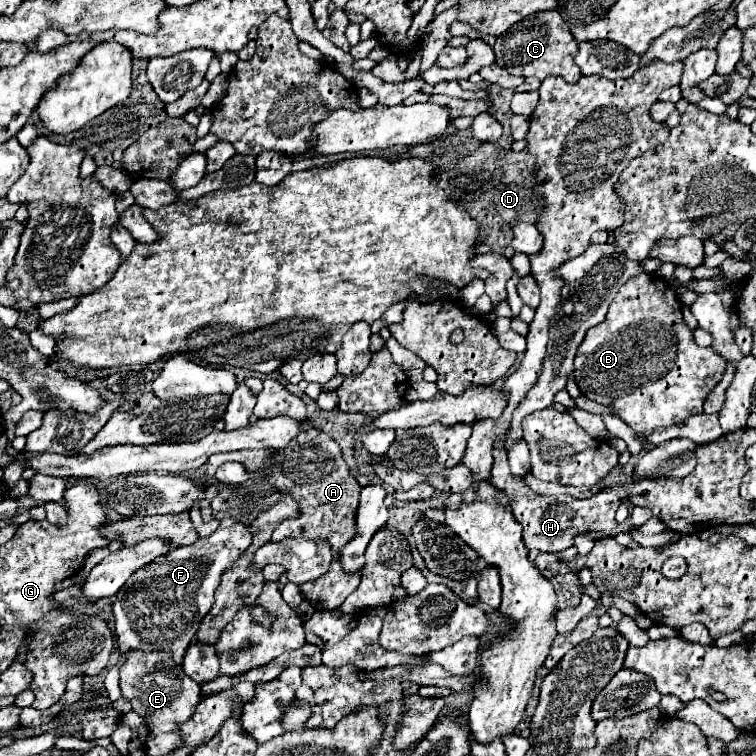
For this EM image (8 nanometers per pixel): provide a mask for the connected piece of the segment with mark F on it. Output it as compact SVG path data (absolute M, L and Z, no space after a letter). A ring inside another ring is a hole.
M223 518L213 534L199 538L191 546L175 548L167 556L155 560L155 564L135 572L135 576L131 576L131 580L117 592L113 604L121 658L131 650L163 650L181 666L185 650L193 642L201 620L211 610L213 594L223 570L235 564L251 544L251 538L253 536L247 526L231 518Z

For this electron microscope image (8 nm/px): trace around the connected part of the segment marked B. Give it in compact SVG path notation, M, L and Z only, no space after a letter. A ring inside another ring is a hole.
M639 274L623 284L609 306L605 322L587 332L575 356L575 382L583 396L613 408L637 436L647 436L655 428L667 428L687 416L701 414L707 394L721 382L723 374L725 360L711 348L695 344L693 330L683 320L677 290L657 274Z

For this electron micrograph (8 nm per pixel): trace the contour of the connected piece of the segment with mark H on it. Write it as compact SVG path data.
M493 450L493 472L491 472L491 484L507 496L509 508L517 522L523 526L523 542L529 550L539 552L561 552L573 546L573 538L583 532L601 532L601 530L613 530L617 528L615 512L619 504L628 499L629 493L624 489L615 489L611 492L599 492L587 500L577 500L573 496L541 496L529 490L529 486L511 476L509 464L507 464L507 452L505 450Z

